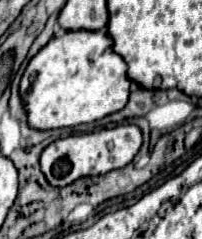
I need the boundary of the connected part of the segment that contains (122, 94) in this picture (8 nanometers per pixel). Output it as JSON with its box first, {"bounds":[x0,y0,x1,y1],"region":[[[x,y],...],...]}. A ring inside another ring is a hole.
{"bounds":[19,31,131,129],"region":[[[65,31],[61,37],[53,37],[27,65],[27,71],[21,79],[21,85],[19,85],[19,95],[21,99],[25,101],[25,109],[27,109],[27,115],[29,115],[29,125],[33,129],[59,129],[59,127],[73,127],[73,125],[81,125],[81,123],[91,123],[91,121],[97,121],[97,119],[103,119],[111,113],[117,113],[119,109],[123,109],[129,101],[129,93],[131,93],[131,79],[127,77],[127,63],[123,61],[123,57],[119,57],[115,51],[113,51],[113,41],[111,37],[105,33],[105,31]]]}

